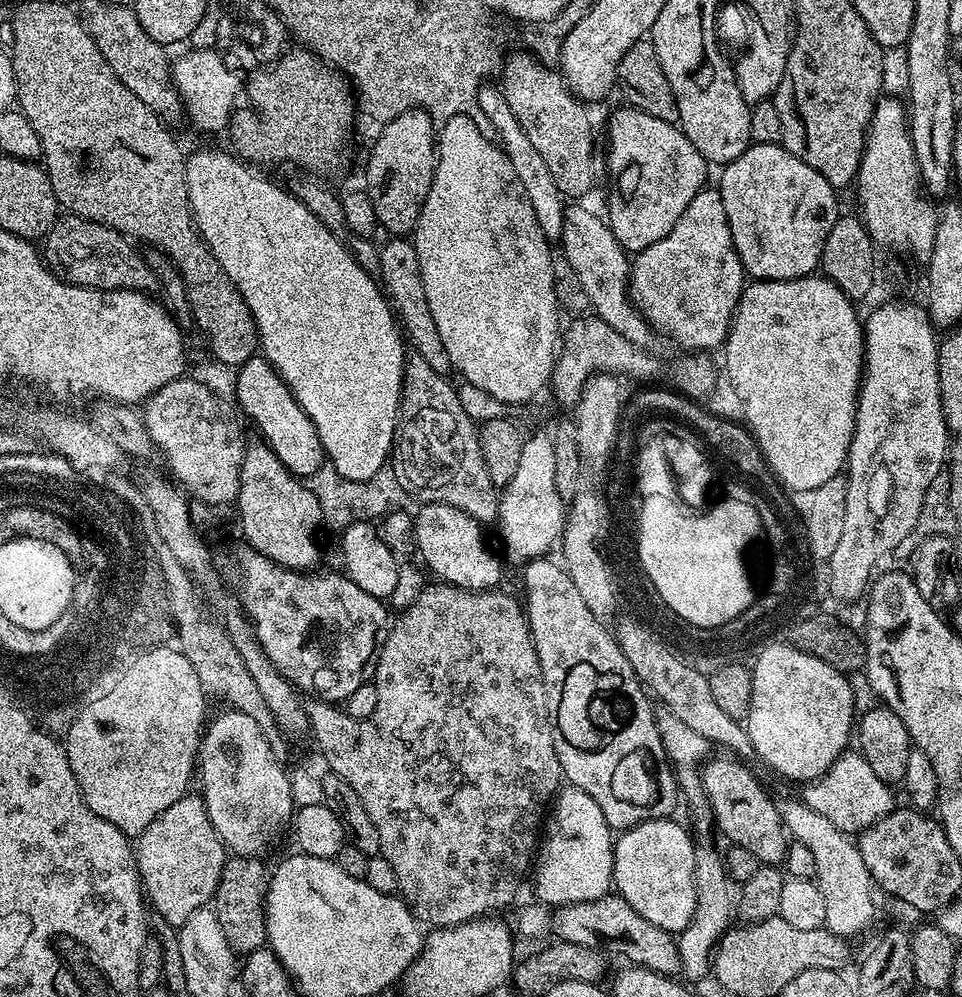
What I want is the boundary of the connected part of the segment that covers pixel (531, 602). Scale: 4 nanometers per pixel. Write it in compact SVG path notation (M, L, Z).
M548 559L529 560L523 565L522 600L526 605L528 629L532 631L538 662L542 666L546 702L552 718L554 750L558 754L563 779L598 802L612 830L627 830L647 820L671 817L676 808L676 798L678 800L676 774L664 753L658 716L652 713L653 701L634 674L630 662L626 662L626 654L622 654L619 641L609 629L608 632L604 629L605 621L590 612L563 563L556 561L555 564Z

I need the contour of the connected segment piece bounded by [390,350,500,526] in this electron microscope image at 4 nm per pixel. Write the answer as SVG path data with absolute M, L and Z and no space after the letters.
M415 350L409 351L404 357L404 381L402 382L402 390L400 391L400 413L396 415L396 433L392 439L392 451L390 453L390 470L395 474L396 480L402 482L402 490L409 492L417 501L425 504L445 504L446 506L454 506L454 510L462 510L462 514L470 514L470 518L477 520L481 526L488 526L496 520L496 511L500 508L500 497L497 489L492 486L492 479L486 470L486 462L482 458L482 450L480 449L480 434L477 425L469 418L459 402L459 394L457 385L448 381L449 377L442 372L436 372L434 366L430 366L430 362L426 362L426 358L422 358L422 354Z

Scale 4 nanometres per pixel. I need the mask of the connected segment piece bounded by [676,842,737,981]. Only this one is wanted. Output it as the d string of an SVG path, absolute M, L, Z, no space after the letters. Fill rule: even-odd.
M702 842L696 844L694 866L696 867L694 918L688 923L687 928L676 936L680 972L685 981L700 980L704 975L706 977L709 975L716 945L719 944L721 936L728 931L733 923L734 909L737 905L737 897L734 895L734 890L732 894L734 881L728 875L728 870L724 866L723 855L719 851L716 853L714 845L702 844Z

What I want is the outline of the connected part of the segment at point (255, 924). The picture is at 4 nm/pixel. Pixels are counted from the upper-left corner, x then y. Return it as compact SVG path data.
M233 855L225 859L224 869L218 878L214 911L222 922L222 934L230 942L233 952L247 954L265 947L268 927L264 921L264 905L268 899L269 869L264 869L263 859L254 856Z

